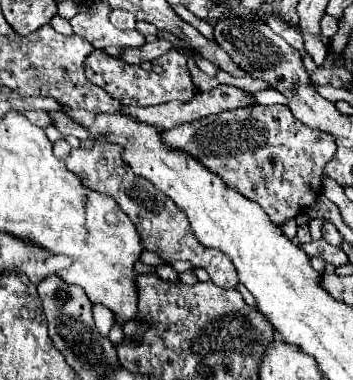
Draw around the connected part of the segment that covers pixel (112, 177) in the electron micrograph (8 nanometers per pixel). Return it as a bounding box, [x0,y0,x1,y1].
[65,142,239,288]

